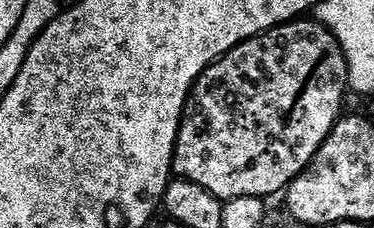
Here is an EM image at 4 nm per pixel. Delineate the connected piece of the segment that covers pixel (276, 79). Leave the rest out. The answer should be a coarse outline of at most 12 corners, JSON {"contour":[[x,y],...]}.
{"contour":[[315,18],[208,65],[172,170],[220,201],[283,193],[341,119]]}

